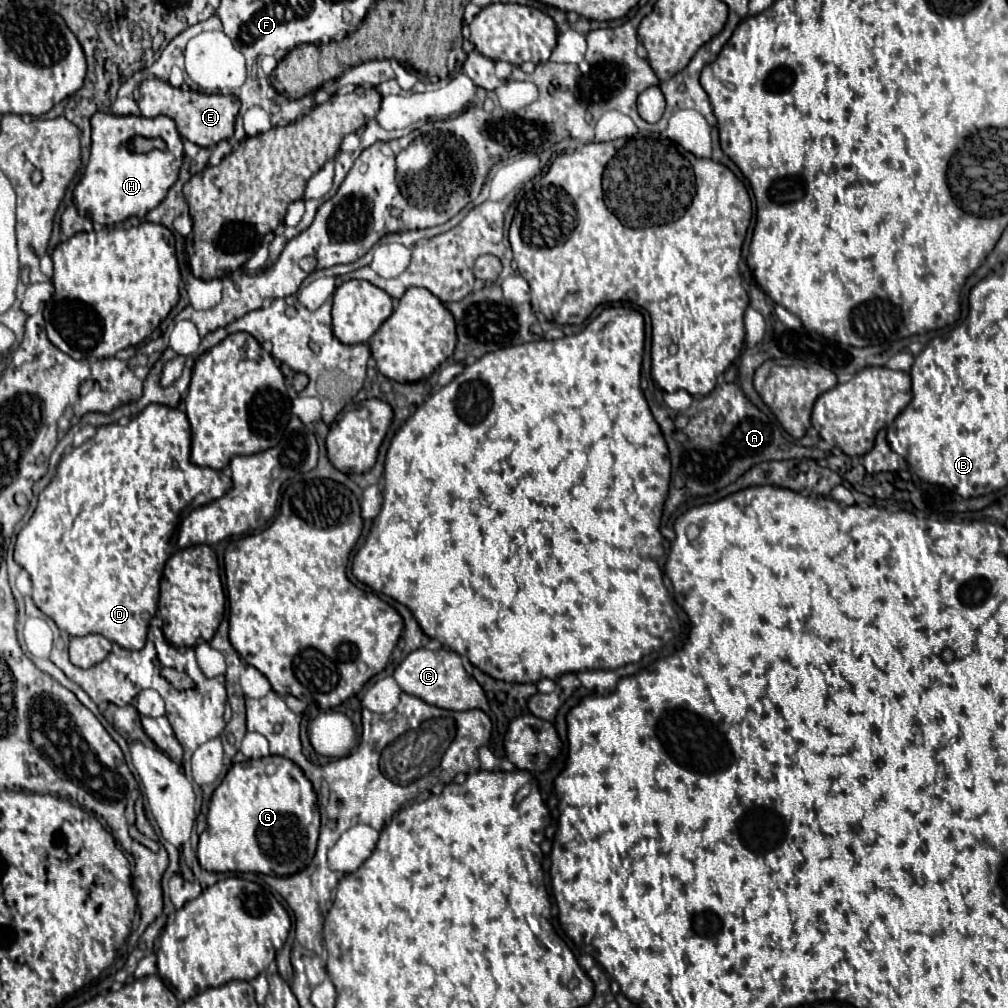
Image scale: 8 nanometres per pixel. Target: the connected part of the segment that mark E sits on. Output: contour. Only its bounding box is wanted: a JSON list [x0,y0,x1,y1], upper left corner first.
[139,78,239,148]

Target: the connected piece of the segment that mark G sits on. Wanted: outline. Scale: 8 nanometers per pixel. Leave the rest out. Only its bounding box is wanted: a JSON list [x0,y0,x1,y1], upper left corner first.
[196,756,319,876]

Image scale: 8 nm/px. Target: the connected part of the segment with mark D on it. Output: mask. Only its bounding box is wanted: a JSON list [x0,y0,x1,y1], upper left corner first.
[13,404,231,650]

